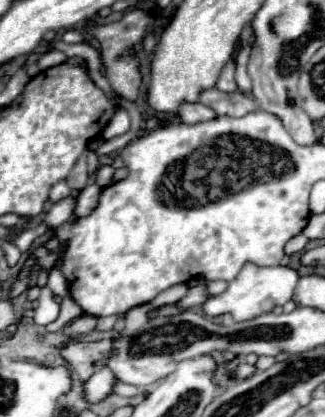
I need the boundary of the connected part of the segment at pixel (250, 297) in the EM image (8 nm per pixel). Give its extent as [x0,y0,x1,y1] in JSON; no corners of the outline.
[203,264,299,322]

